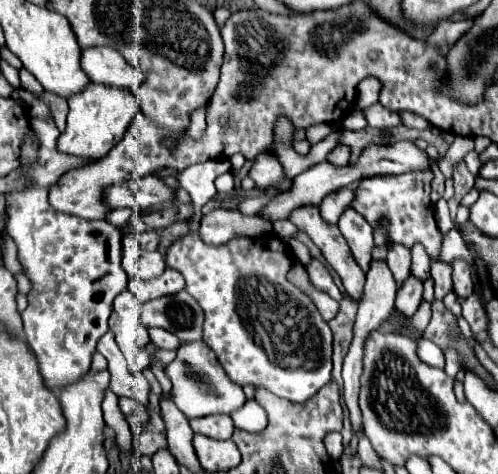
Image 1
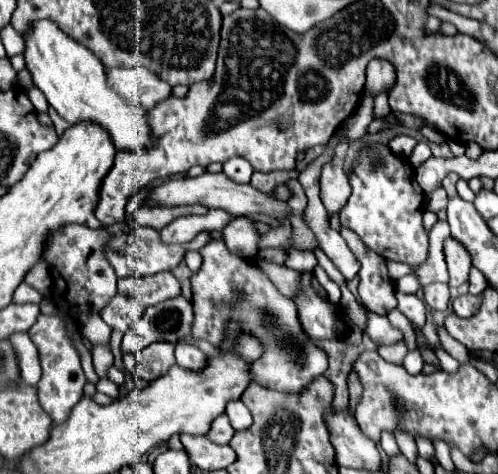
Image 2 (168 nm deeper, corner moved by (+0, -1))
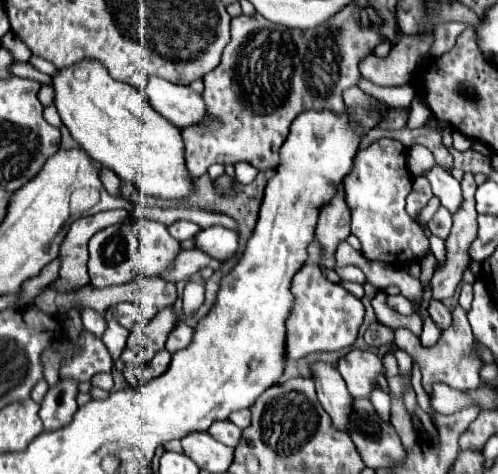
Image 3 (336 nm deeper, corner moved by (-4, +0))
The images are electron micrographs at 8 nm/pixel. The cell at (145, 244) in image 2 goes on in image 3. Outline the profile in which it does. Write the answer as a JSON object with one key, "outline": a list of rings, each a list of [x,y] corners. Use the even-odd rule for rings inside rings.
{"outline":[[[136,218],[136,222],[114,224],[96,232],[96,236],[88,242],[88,274],[90,284],[94,288],[114,286],[132,282],[136,276],[158,276],[160,272],[172,266],[172,260],[180,252],[178,242],[168,234],[166,226],[150,220],[150,218]]]}

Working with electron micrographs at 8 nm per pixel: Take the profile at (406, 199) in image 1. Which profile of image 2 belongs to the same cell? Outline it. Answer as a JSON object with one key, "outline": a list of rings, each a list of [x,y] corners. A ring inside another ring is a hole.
{"outline":[[[373,144],[359,153],[354,171],[350,175],[350,185],[352,185],[352,195],[350,195],[348,203],[344,205],[344,209],[340,211],[340,223],[344,227],[352,229],[354,233],[358,233],[360,239],[366,243],[366,247],[370,247],[372,251],[382,255],[386,261],[400,261],[410,267],[420,267],[422,263],[426,263],[426,259],[428,259],[428,231],[424,229],[424,221],[422,221],[424,193],[418,187],[414,175],[408,177],[408,173],[404,173],[400,167],[394,165],[394,155],[388,145]],[[377,158],[381,165],[374,168],[372,162]],[[396,169],[398,169],[398,173],[396,173]]]}

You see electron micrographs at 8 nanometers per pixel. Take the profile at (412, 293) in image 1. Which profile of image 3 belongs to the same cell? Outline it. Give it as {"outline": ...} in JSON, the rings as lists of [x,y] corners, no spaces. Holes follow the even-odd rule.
{"outline":[[[396,294],[396,296],[388,296],[386,298],[386,304],[390,306],[390,308],[394,308],[398,314],[402,314],[402,316],[408,316],[408,314],[412,314],[414,312],[414,306],[410,304],[410,300],[408,298],[404,298],[402,294]]]}

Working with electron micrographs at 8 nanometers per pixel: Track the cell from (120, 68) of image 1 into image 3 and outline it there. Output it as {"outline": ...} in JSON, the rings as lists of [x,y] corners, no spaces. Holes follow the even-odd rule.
{"outline":[[[150,78],[144,92],[148,94],[152,108],[180,130],[202,124],[204,118],[208,118],[202,96],[192,92],[190,86],[176,86],[162,78]]]}

